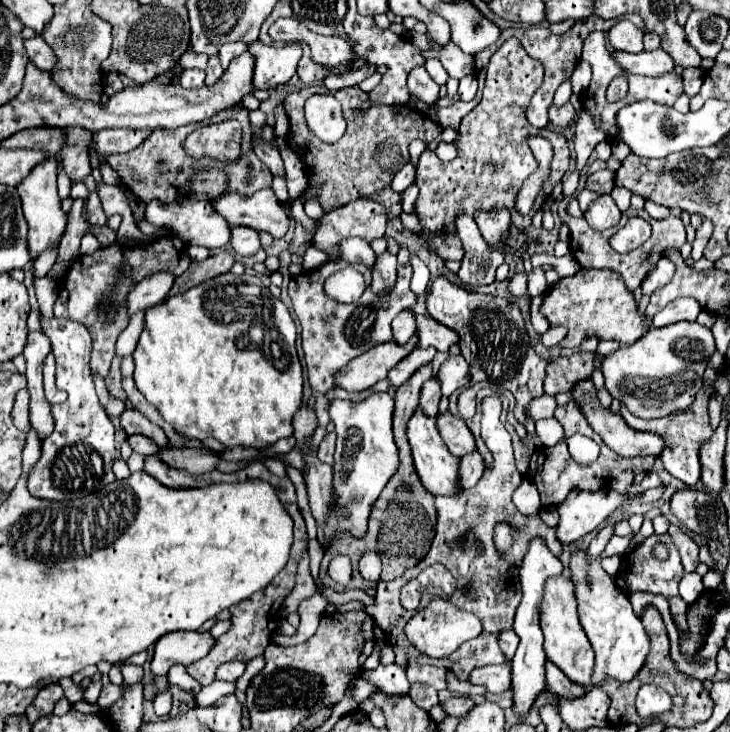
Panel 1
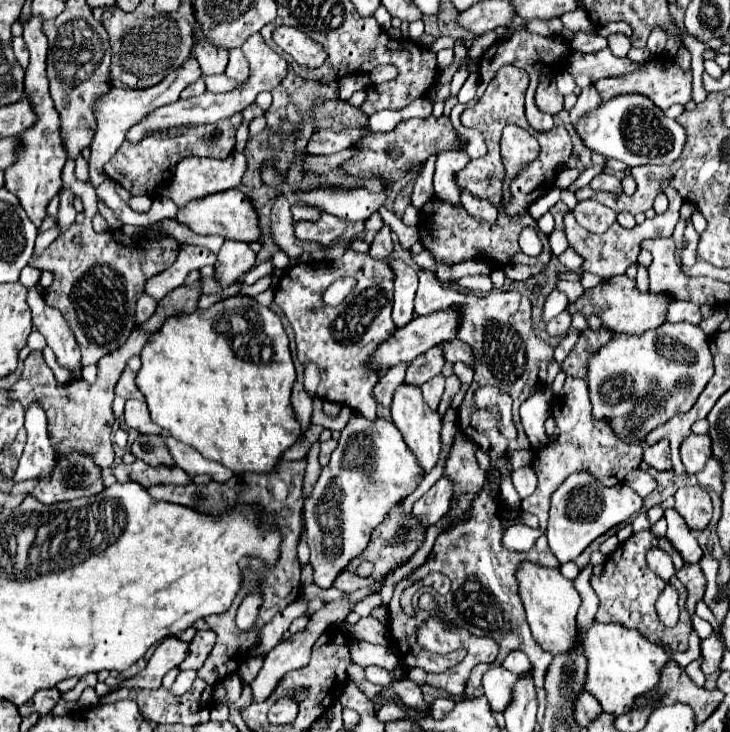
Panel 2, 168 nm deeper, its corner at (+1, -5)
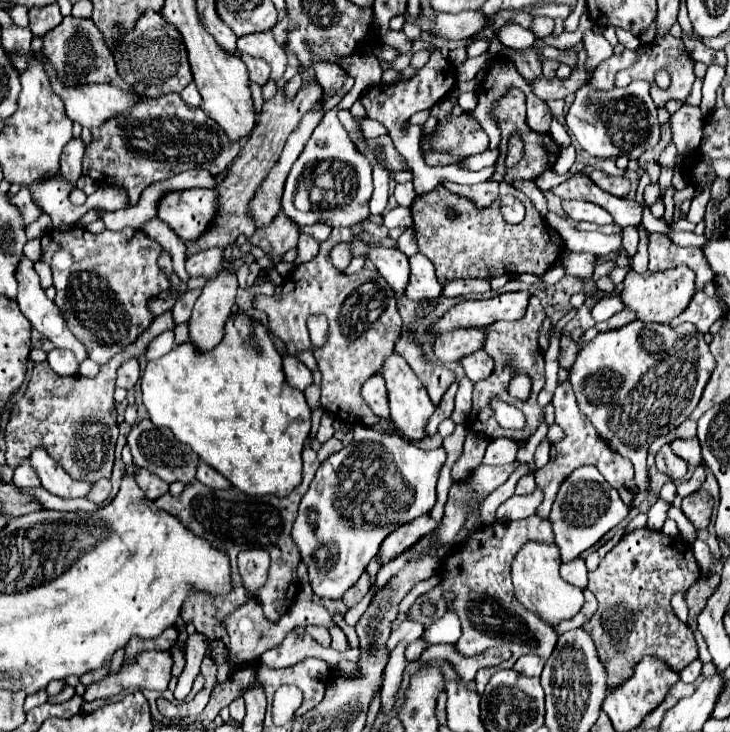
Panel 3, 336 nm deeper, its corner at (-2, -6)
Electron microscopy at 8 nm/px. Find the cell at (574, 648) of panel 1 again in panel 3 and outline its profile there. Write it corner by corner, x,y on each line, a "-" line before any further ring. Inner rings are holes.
528,541
522,545
522,549
516,553
512,561
512,581
514,581
514,595
516,599
532,613
536,613
540,619
552,623
554,627
566,619
574,617
582,603
584,595
582,589
566,583
560,573
560,551
556,545
544,545
542,541

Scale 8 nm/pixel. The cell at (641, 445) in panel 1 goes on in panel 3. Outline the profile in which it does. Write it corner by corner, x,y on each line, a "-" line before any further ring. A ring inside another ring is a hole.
662,445
660,451
656,453
656,467
670,479
682,479
688,471
688,463
682,461
678,455
674,455
668,445

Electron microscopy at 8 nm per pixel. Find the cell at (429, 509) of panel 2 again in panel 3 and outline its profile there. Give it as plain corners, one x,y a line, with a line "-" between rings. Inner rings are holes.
422,515
406,525
400,525
396,531
392,531
380,547
380,567
388,565
394,557
408,551
414,543
418,543
422,537
426,537
436,527
436,521
430,515

